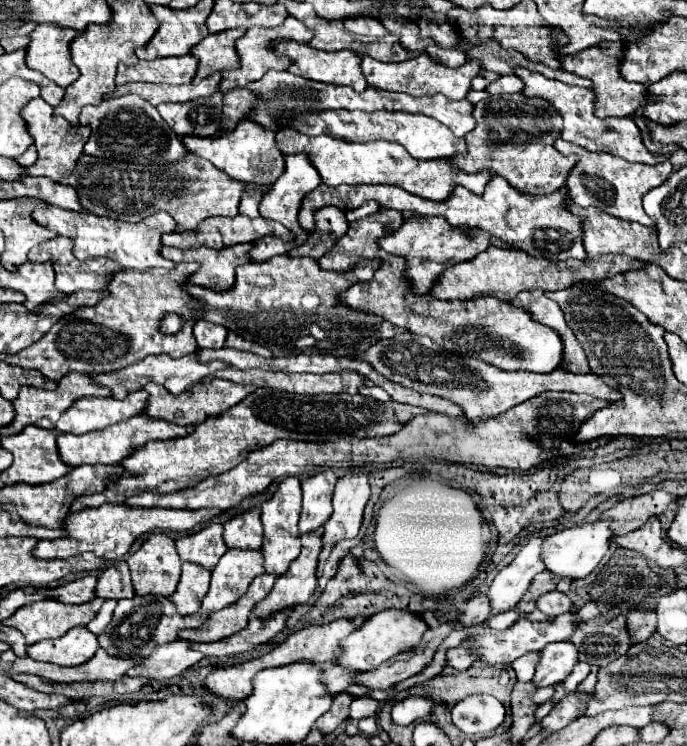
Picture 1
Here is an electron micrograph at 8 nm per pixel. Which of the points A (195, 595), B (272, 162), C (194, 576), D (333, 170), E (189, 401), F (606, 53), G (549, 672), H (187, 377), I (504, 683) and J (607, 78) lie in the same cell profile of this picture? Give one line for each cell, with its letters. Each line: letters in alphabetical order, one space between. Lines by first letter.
A C
B
D
E
F J
G
H
I

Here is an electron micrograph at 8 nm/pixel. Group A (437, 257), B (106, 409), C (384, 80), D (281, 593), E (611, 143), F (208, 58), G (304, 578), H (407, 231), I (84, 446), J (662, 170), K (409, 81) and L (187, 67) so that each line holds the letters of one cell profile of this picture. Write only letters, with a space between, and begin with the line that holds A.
A H
B
C K
D G
E
F
I
J
L

